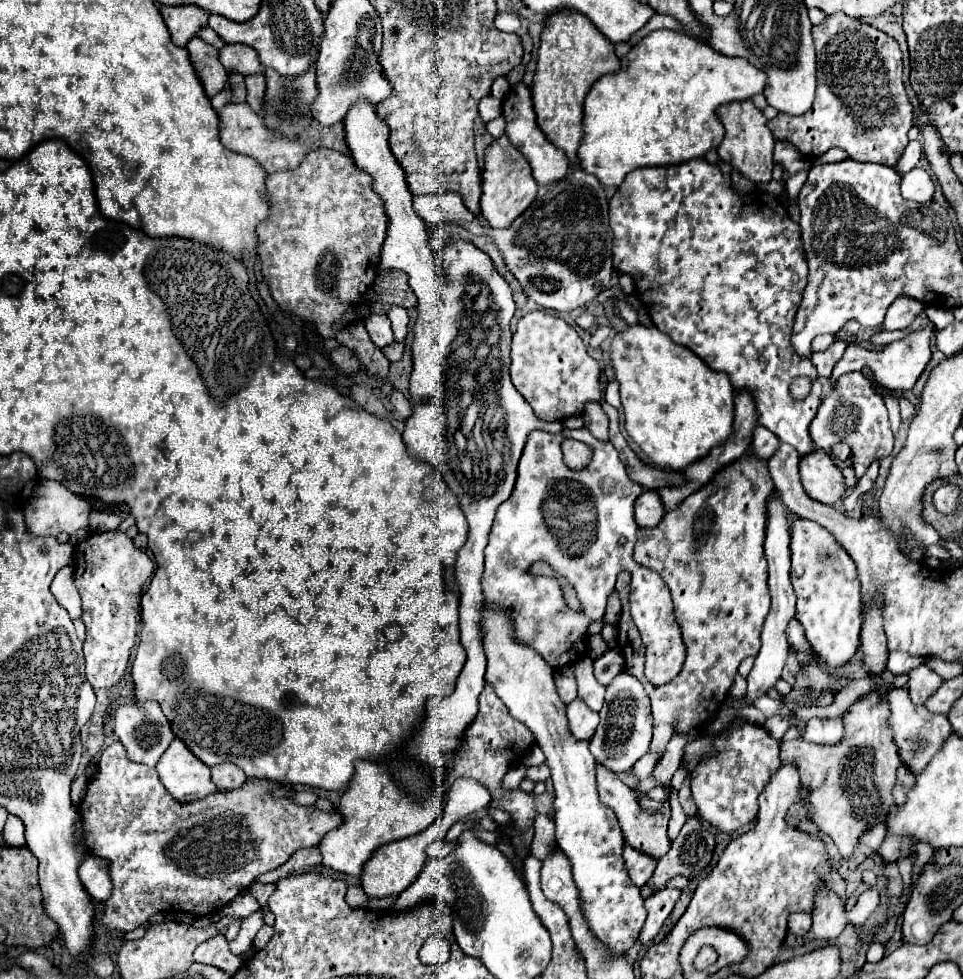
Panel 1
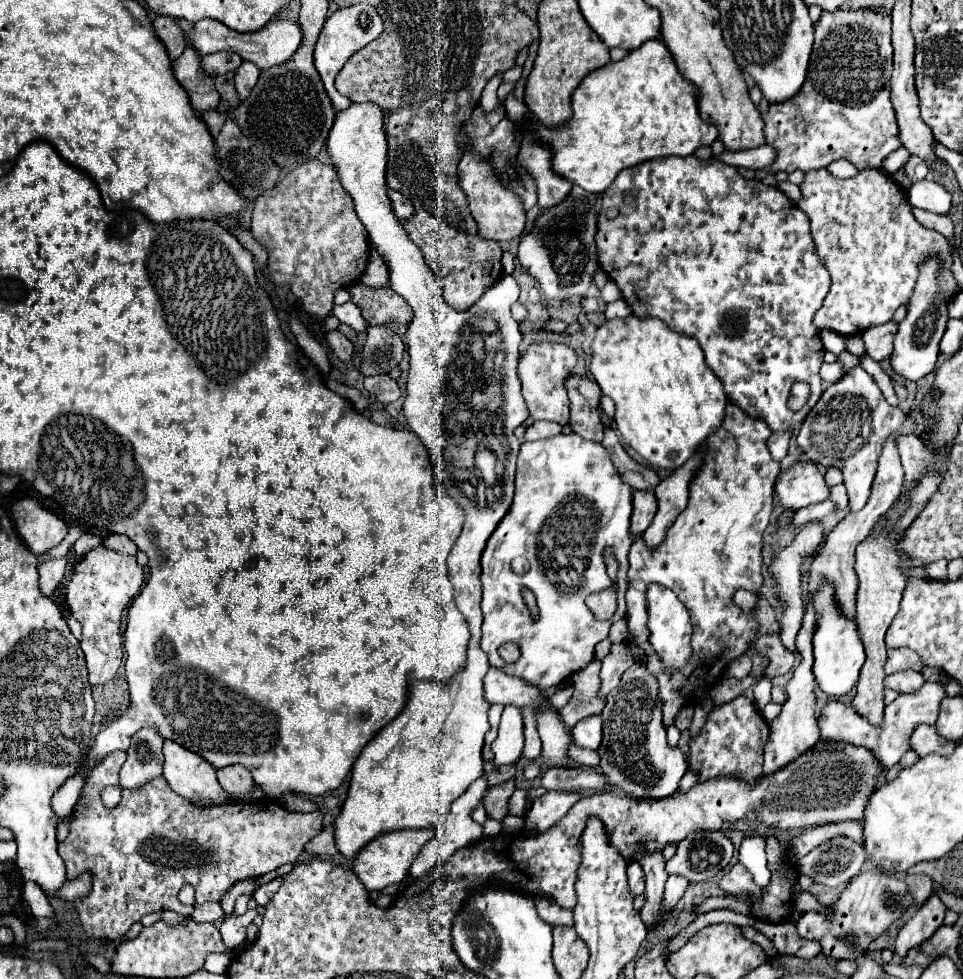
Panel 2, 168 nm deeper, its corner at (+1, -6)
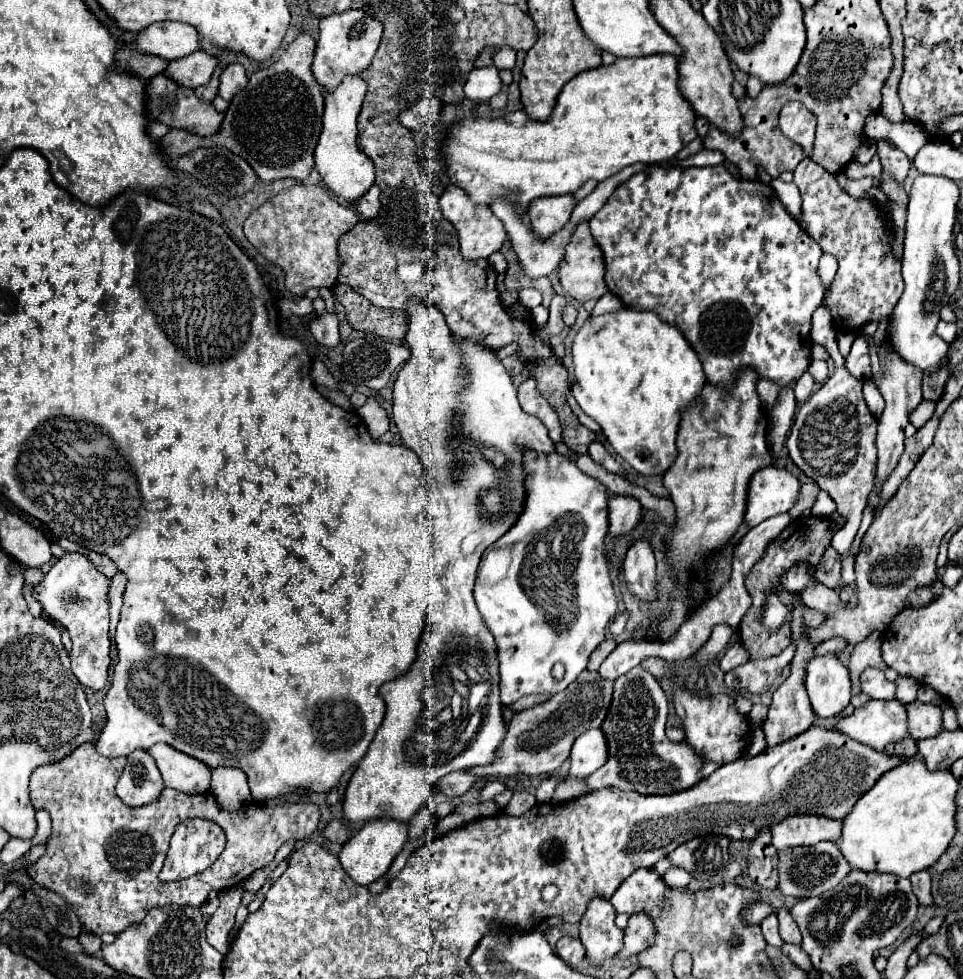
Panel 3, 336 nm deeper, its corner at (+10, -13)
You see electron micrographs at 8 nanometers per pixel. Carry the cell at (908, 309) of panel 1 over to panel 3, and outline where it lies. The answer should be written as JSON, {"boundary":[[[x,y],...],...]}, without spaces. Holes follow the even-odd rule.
{"boundary":[[[860,333],[854,339],[850,355],[846,357],[846,367],[854,377],[858,377],[862,381],[872,377],[872,373],[870,373],[870,345],[868,345],[868,339],[864,333]]]}

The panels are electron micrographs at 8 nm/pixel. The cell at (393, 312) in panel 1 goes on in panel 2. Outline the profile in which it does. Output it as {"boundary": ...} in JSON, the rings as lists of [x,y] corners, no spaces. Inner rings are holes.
{"boundary":[[[371,326],[367,330],[367,342],[361,352],[359,372],[363,376],[389,374],[403,360],[403,342],[387,326]]]}

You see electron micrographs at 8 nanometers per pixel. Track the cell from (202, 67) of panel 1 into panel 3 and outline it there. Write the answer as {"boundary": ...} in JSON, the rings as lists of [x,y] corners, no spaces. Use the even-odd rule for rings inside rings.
{"boundary":[[[156,75],[154,79],[150,79],[148,83],[148,115],[168,127],[180,127],[180,129],[188,129],[196,135],[214,135],[220,129],[222,123],[222,113],[218,113],[212,103],[202,101],[194,95],[192,89],[182,87],[178,83],[172,83],[170,77]]]}

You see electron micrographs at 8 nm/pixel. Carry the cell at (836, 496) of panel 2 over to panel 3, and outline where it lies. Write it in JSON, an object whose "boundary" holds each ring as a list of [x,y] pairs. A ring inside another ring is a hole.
{"boundary":[[[820,491],[814,507],[812,507],[812,517],[818,517],[818,519],[826,519],[832,511],[836,511],[836,505],[832,503],[832,497],[828,497],[828,493]]]}

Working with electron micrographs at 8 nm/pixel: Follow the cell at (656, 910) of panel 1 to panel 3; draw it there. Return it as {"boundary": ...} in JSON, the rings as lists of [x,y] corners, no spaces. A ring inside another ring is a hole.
{"boundary":[[[670,867],[668,871],[666,871],[666,875],[662,877],[670,887],[686,887],[688,883],[690,883],[690,873],[688,871],[684,871],[684,869],[678,869],[678,867]]]}

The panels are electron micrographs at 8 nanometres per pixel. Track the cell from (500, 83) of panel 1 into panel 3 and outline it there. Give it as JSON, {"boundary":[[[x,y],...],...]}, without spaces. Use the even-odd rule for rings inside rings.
{"boundary":[[[502,47],[496,51],[494,55],[494,65],[502,71],[502,69],[512,69],[514,67],[514,61],[516,61],[516,51],[510,49],[510,47]]]}

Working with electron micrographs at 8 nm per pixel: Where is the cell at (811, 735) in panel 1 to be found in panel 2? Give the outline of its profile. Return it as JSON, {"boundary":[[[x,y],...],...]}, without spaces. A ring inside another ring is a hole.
{"boundary":[[[925,682],[917,692],[911,692],[911,694],[899,694],[891,704],[885,706],[883,726],[873,726],[867,718],[857,714],[855,708],[845,706],[839,700],[829,702],[819,716],[821,740],[839,740],[839,742],[865,746],[871,752],[875,752],[875,756],[883,760],[887,768],[891,768],[909,750],[909,738],[913,730],[921,724],[929,724],[929,726],[935,724],[939,714],[939,704],[943,698],[945,698],[945,690],[941,684],[935,684],[935,682]]]}

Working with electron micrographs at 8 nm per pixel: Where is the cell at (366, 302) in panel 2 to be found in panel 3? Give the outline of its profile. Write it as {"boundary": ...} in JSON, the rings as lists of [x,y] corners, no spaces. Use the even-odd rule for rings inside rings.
{"boundary":[[[336,285],[334,287],[336,301],[346,309],[346,317],[352,329],[356,331],[370,331],[384,339],[402,339],[408,323],[402,311],[388,311],[372,305],[368,299],[358,295],[350,285]]]}

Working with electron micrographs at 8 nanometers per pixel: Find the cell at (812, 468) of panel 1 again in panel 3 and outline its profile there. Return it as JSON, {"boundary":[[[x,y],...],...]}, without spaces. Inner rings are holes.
{"boundary":[[[766,467],[750,479],[746,523],[756,527],[764,519],[790,511],[800,493],[800,481],[784,467]]]}

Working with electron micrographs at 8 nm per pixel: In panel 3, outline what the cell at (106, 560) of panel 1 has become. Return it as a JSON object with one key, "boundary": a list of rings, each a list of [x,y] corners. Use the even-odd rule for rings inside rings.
{"boundary":[[[66,553],[46,573],[44,581],[34,587],[34,597],[42,603],[42,611],[52,621],[68,629],[72,637],[72,673],[88,689],[102,689],[108,683],[110,637],[108,637],[108,599],[110,577],[102,575],[82,553]]]}

